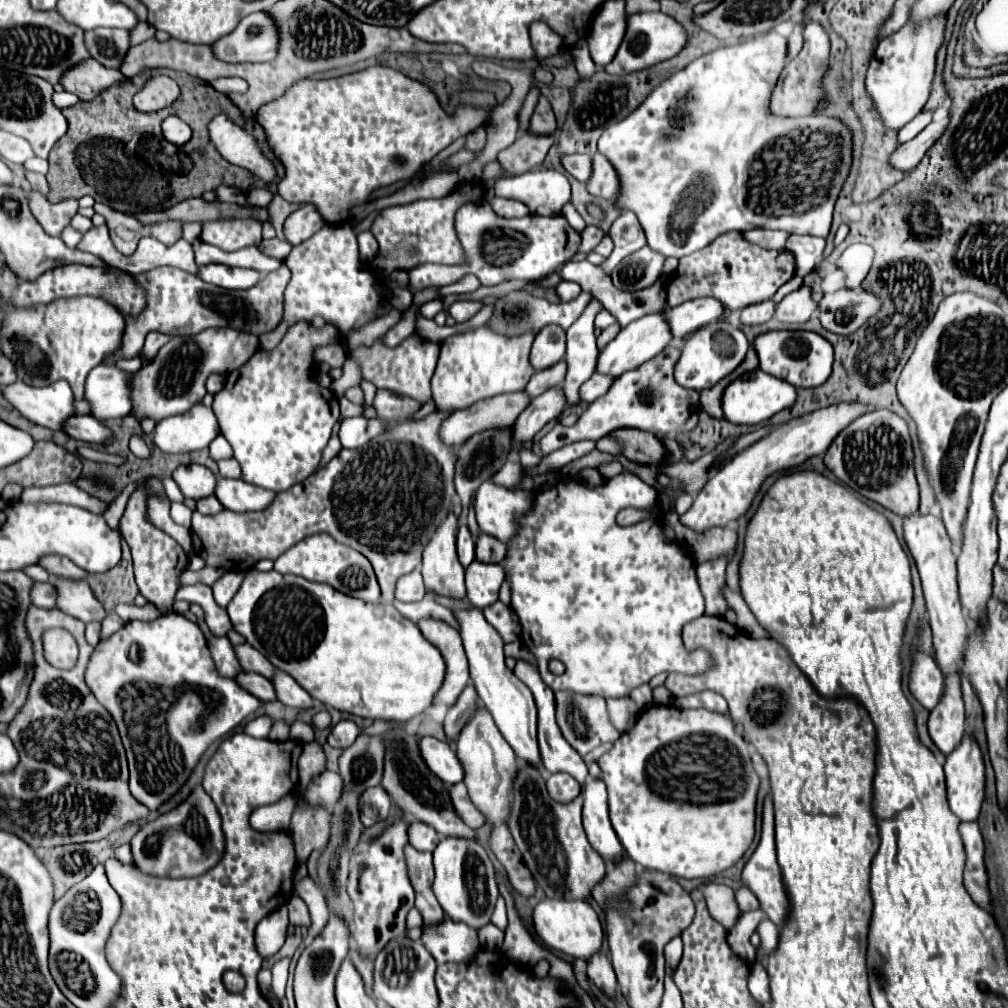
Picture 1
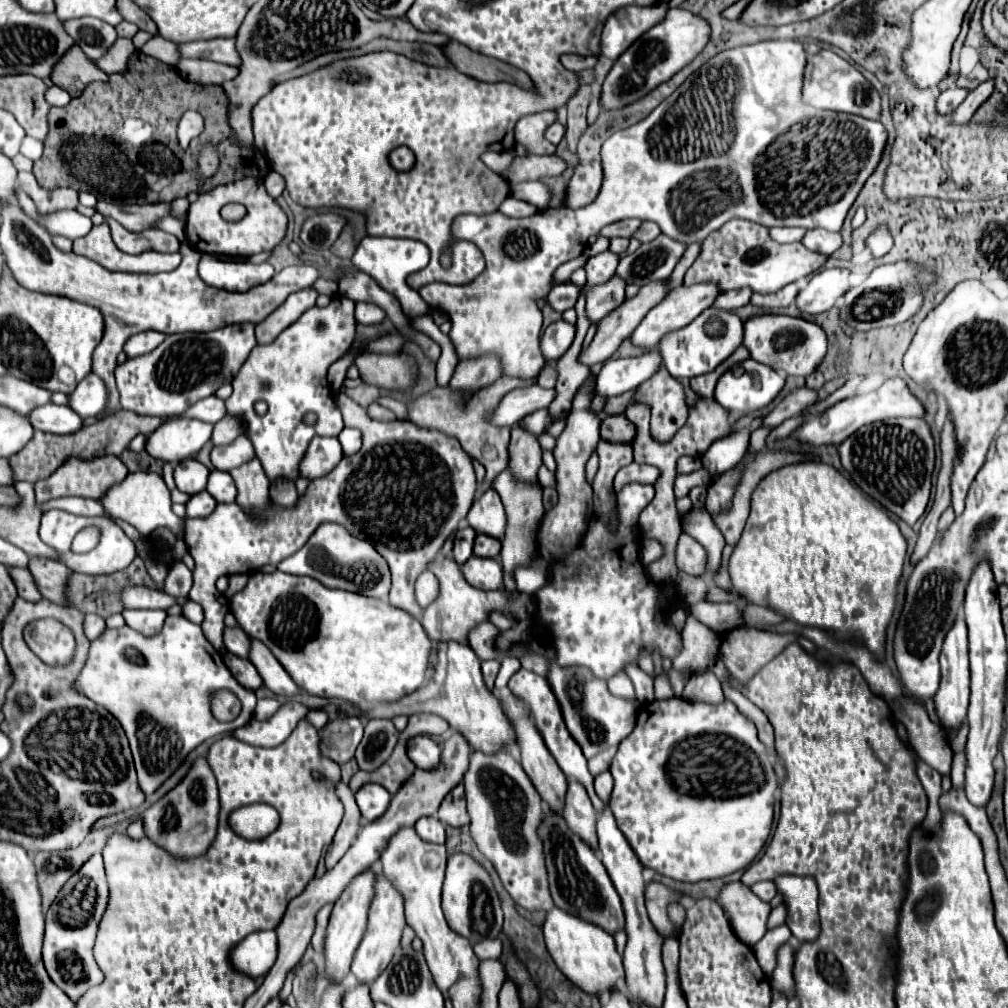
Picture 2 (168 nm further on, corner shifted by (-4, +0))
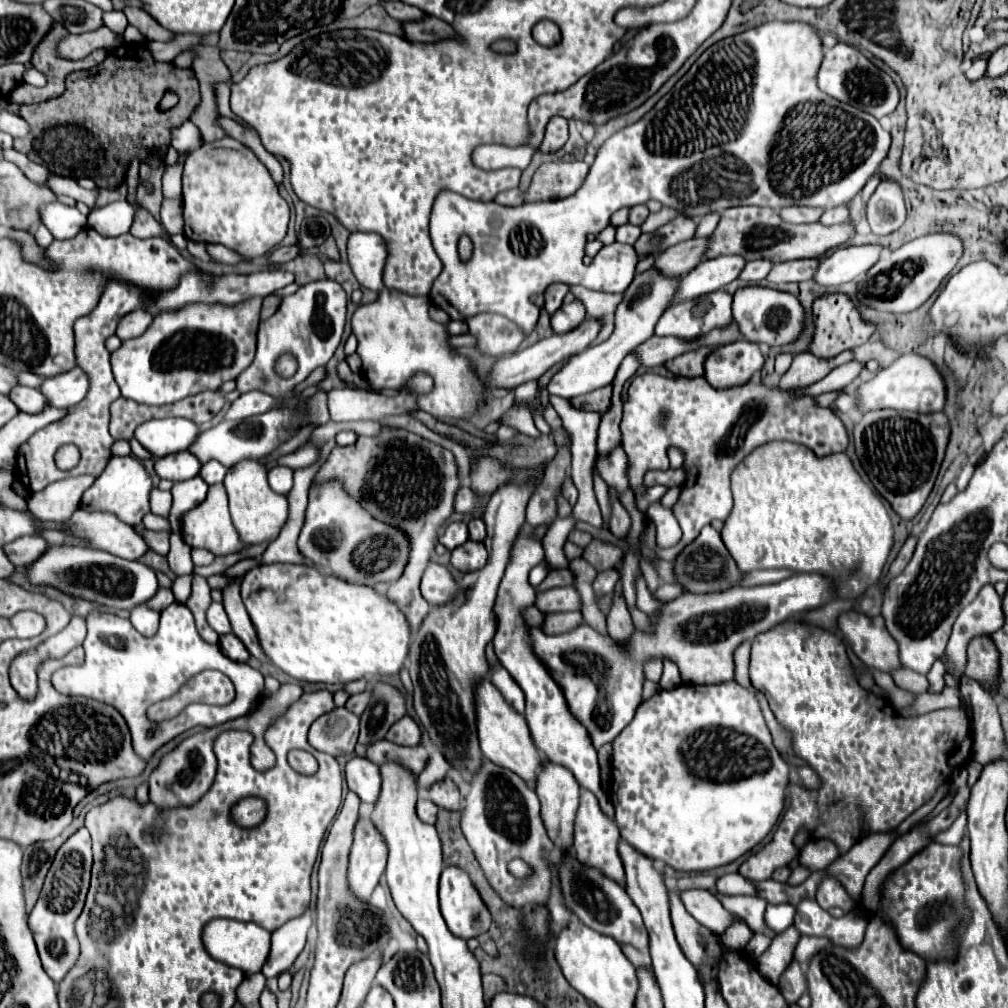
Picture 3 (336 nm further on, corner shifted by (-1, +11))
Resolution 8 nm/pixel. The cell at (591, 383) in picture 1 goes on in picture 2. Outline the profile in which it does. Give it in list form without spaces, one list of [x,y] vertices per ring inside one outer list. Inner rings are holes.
[[[658,351],[644,353],[628,359],[608,359],[598,373],[598,395],[622,395],[648,381],[662,367],[662,355]]]

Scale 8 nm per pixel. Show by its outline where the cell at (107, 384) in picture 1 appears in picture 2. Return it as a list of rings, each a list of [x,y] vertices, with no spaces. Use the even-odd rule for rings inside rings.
[[[94,373],[84,377],[76,385],[76,389],[68,395],[68,407],[74,413],[78,413],[82,419],[96,417],[106,407],[106,401],[108,401],[106,385]]]

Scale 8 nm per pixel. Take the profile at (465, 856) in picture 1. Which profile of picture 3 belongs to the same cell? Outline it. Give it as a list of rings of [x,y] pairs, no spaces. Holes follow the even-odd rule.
[[[445,866],[441,880],[439,880],[439,900],[441,900],[441,914],[449,926],[449,930],[459,938],[475,938],[489,930],[491,926],[491,912],[485,908],[481,894],[477,892],[475,884],[471,882],[469,874],[459,866]]]

